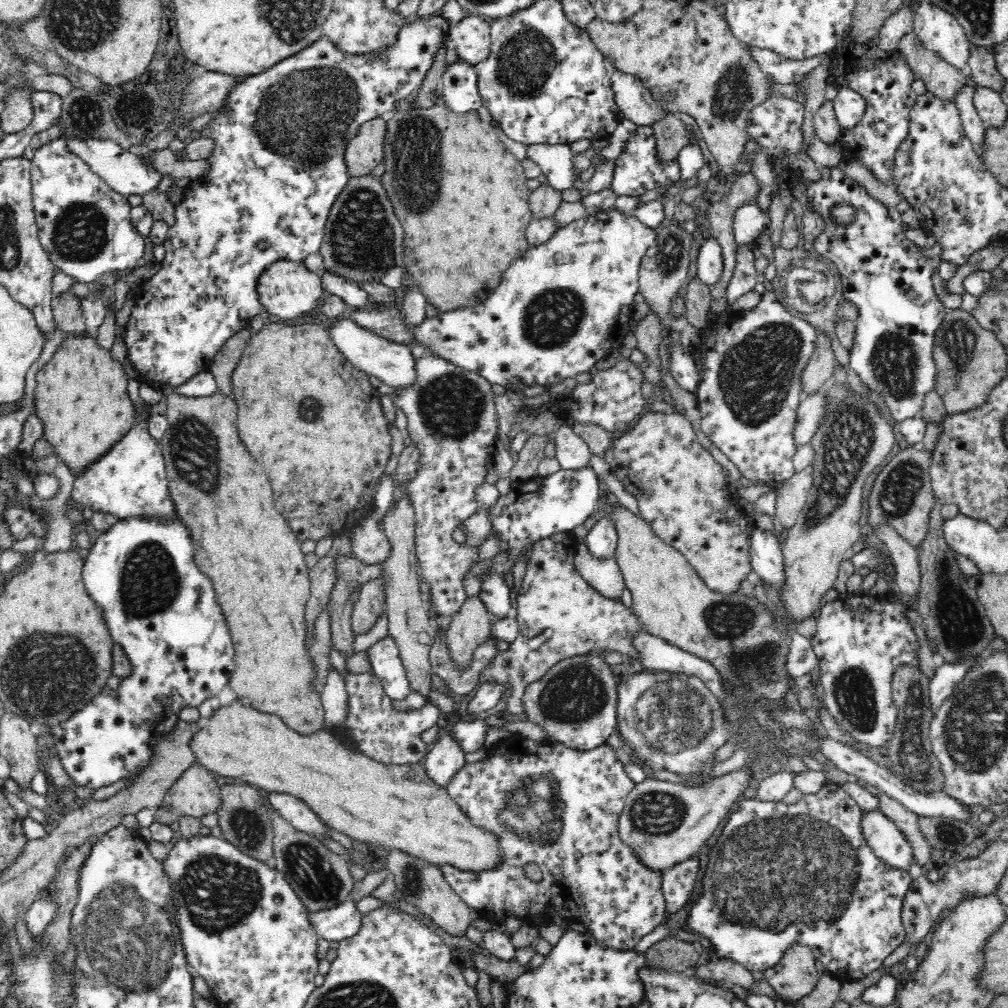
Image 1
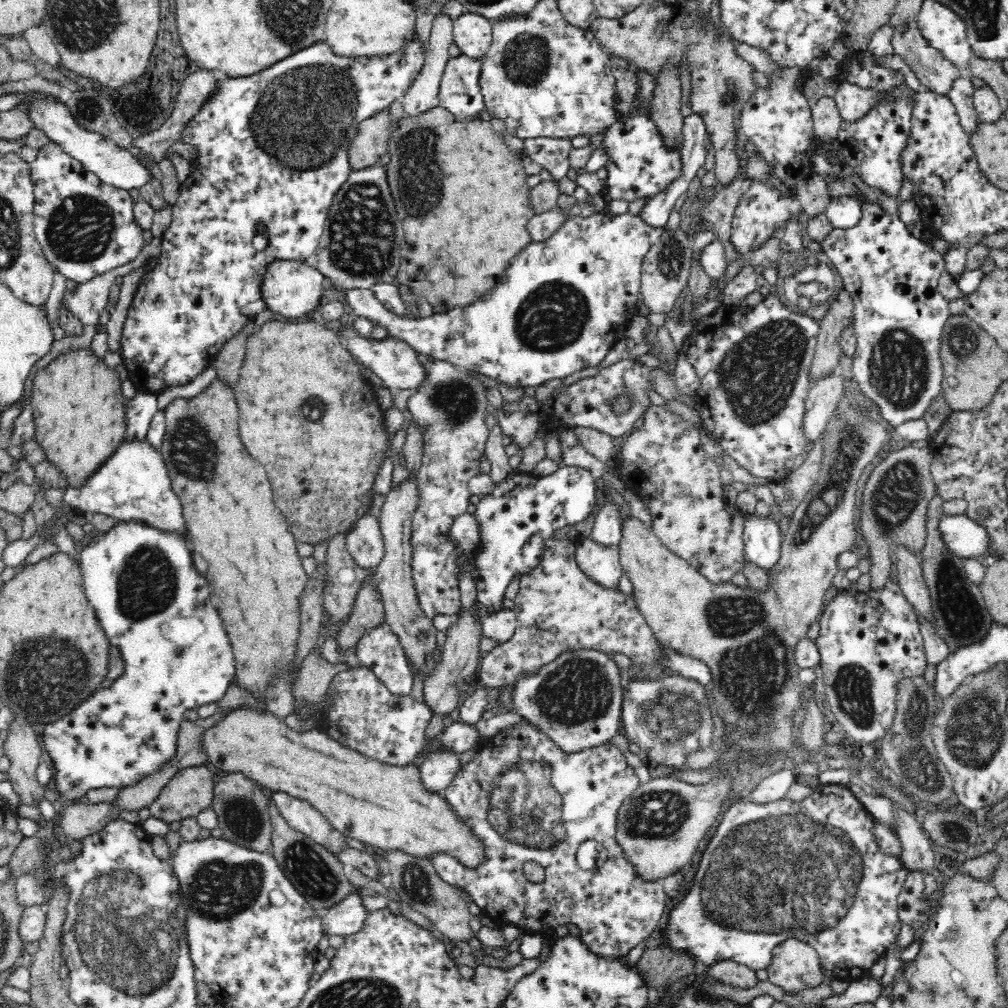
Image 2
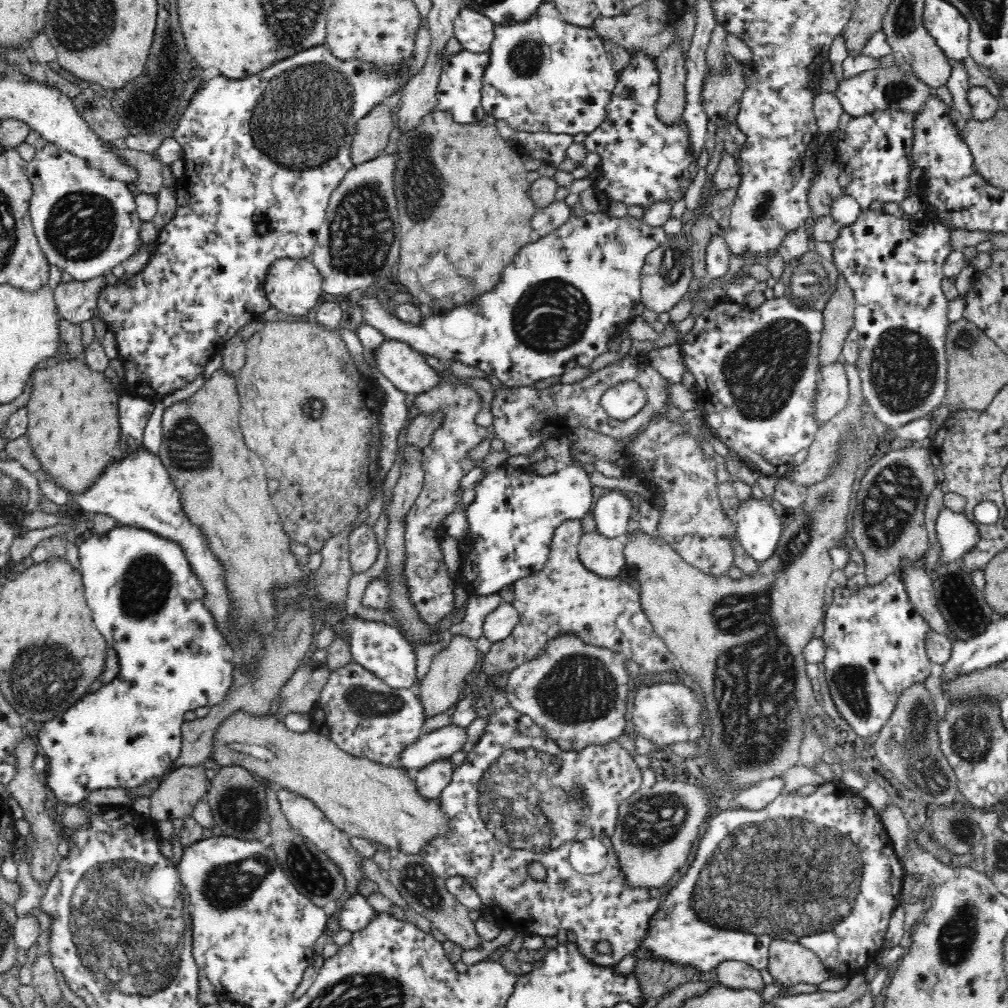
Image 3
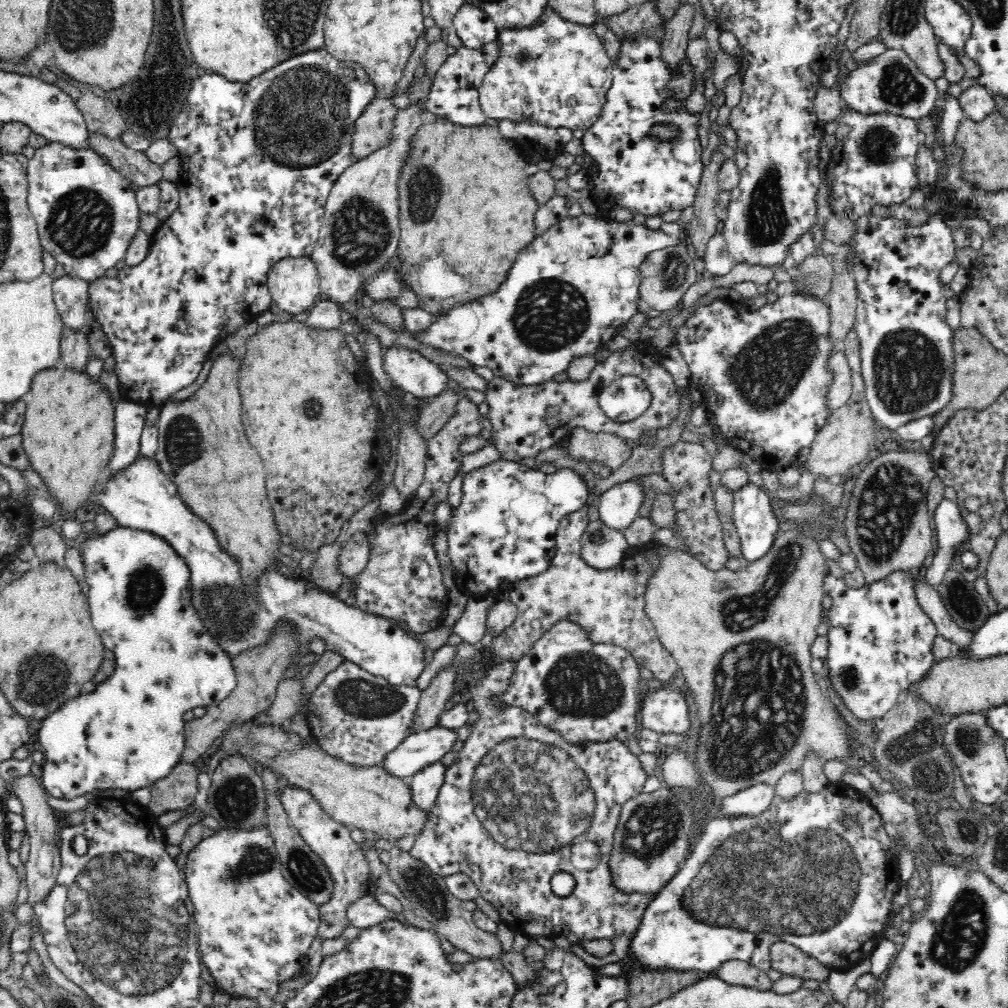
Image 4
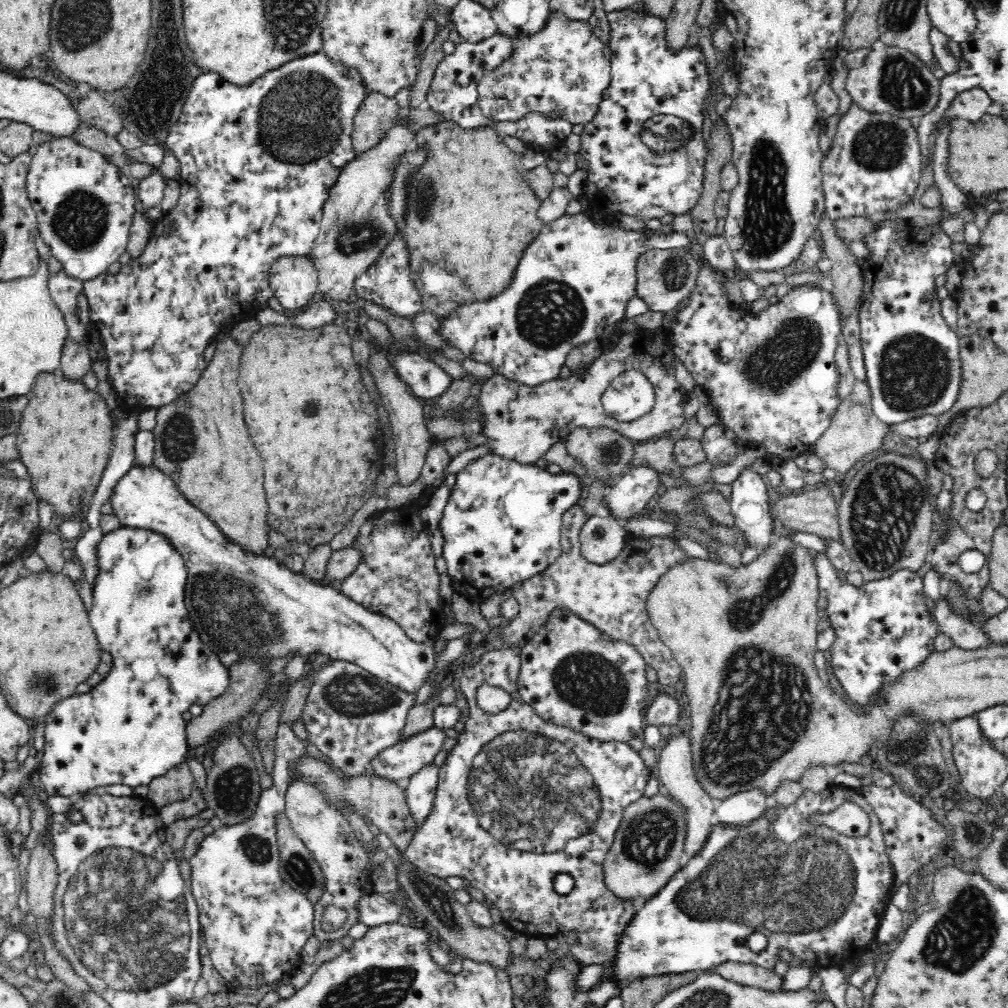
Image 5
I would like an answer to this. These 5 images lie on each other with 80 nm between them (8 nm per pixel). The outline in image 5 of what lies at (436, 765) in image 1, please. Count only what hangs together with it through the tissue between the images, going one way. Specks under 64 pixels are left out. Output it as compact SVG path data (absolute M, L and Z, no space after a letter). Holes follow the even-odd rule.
M430 764L408 777L408 786L403 791L406 806L416 828L420 828L426 822L426 818L433 807L438 771L438 766Z

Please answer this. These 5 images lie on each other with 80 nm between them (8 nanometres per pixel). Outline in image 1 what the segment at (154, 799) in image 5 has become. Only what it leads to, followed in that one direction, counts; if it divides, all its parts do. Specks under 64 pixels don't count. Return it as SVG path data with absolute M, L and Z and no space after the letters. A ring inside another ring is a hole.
M196 761L168 787L161 803L154 808L154 821L169 825L182 816L200 820L204 815L214 813L220 801L218 783L212 778L210 770Z

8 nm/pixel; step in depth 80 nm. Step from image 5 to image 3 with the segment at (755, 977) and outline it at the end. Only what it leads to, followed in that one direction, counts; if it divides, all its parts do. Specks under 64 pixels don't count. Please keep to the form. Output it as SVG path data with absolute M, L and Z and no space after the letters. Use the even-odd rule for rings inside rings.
M724 961L717 968L718 982L737 989L751 988L762 992L766 984L760 971L742 961Z

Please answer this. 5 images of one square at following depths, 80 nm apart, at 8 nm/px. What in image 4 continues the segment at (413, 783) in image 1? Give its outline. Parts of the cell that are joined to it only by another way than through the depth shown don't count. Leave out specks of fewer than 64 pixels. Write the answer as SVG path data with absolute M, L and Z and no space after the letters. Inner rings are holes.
M252 721L232 724L223 734L221 747L214 754L216 764L224 754L232 750L240 750L260 770L267 764L265 767L270 768L274 774L286 775L288 786L300 786L310 791L324 811L336 821L351 829L358 828L378 834L381 839L403 851L412 848L416 835L428 818L428 814L413 806L410 787L402 779L384 772L379 765L363 769L345 765L322 752L313 740L302 745L302 739L297 733L290 729L284 731L281 725L260 725Z

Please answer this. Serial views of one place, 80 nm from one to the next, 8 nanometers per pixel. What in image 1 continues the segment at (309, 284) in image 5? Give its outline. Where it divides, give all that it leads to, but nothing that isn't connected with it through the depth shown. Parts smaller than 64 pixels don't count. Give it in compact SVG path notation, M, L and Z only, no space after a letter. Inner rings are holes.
M276 261L260 274L258 298L269 314L274 314L284 321L294 320L318 306L318 300L326 295L322 286L321 271L312 272L303 262Z

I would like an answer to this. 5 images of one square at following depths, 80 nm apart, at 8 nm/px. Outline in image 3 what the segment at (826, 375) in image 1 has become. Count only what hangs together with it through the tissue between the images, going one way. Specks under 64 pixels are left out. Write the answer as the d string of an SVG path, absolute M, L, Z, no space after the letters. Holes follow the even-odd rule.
M844 273L838 274L836 288L823 310L824 330L820 340L821 364L832 364L841 360L841 350L848 333L855 324L855 296Z

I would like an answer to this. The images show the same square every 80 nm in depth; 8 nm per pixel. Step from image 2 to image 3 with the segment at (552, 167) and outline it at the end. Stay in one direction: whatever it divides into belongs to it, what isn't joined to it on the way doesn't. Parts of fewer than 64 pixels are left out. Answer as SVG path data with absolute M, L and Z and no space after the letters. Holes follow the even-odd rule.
M496 120L495 125L506 141L518 140L523 147L522 151L542 163L554 166L556 170L559 170L558 166L567 158L568 146L574 142L573 136L568 133L516 130L508 122L500 120Z

